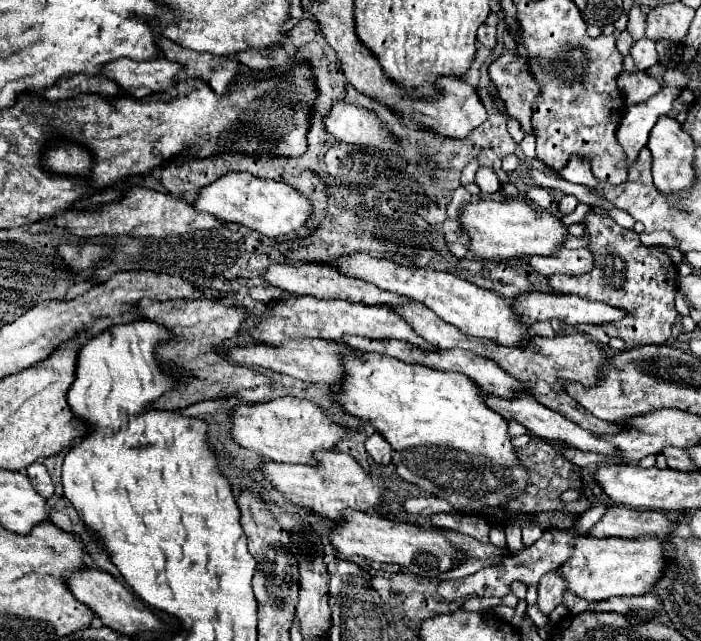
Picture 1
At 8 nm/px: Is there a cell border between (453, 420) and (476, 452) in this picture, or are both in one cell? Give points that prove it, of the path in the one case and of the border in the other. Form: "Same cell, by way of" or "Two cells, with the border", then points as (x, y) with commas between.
Same cell, by way of (459, 438)

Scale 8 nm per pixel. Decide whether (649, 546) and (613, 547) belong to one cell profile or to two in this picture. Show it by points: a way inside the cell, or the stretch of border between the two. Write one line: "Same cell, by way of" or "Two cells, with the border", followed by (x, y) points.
Same cell, by way of (631, 547)

